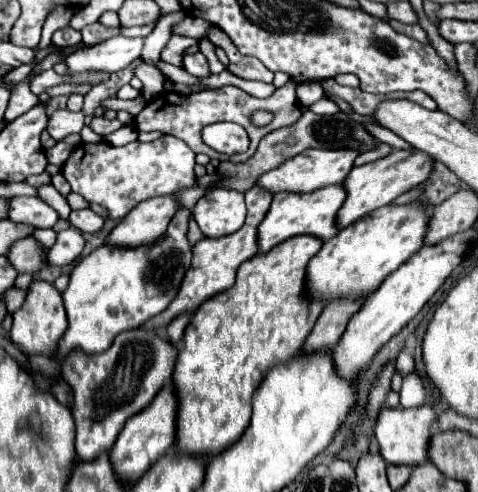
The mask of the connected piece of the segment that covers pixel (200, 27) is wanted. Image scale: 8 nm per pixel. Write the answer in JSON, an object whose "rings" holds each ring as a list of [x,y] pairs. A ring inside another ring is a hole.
{"rings":[[[186,16],[176,28],[176,34],[184,34],[184,36],[192,36],[196,40],[202,40],[202,36],[206,36],[206,28],[212,28],[212,24],[208,20],[202,18],[194,18],[194,16]]]}

